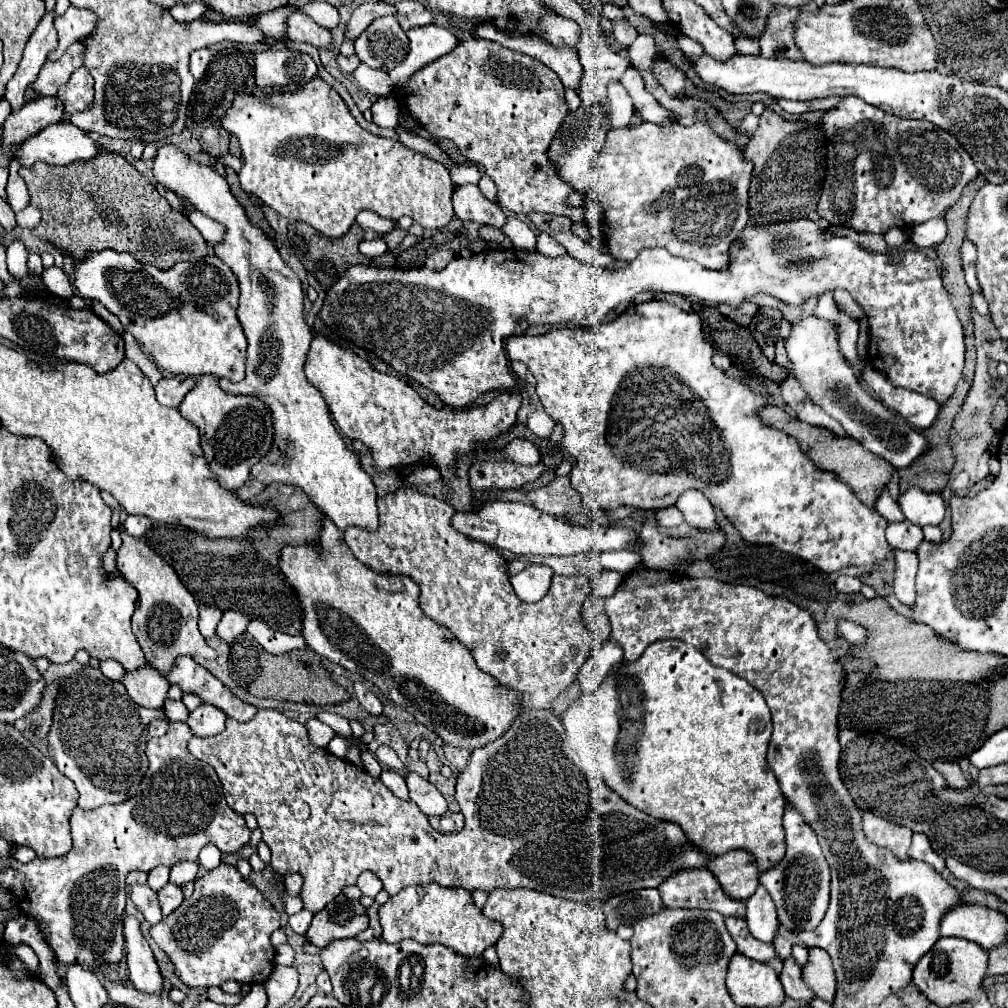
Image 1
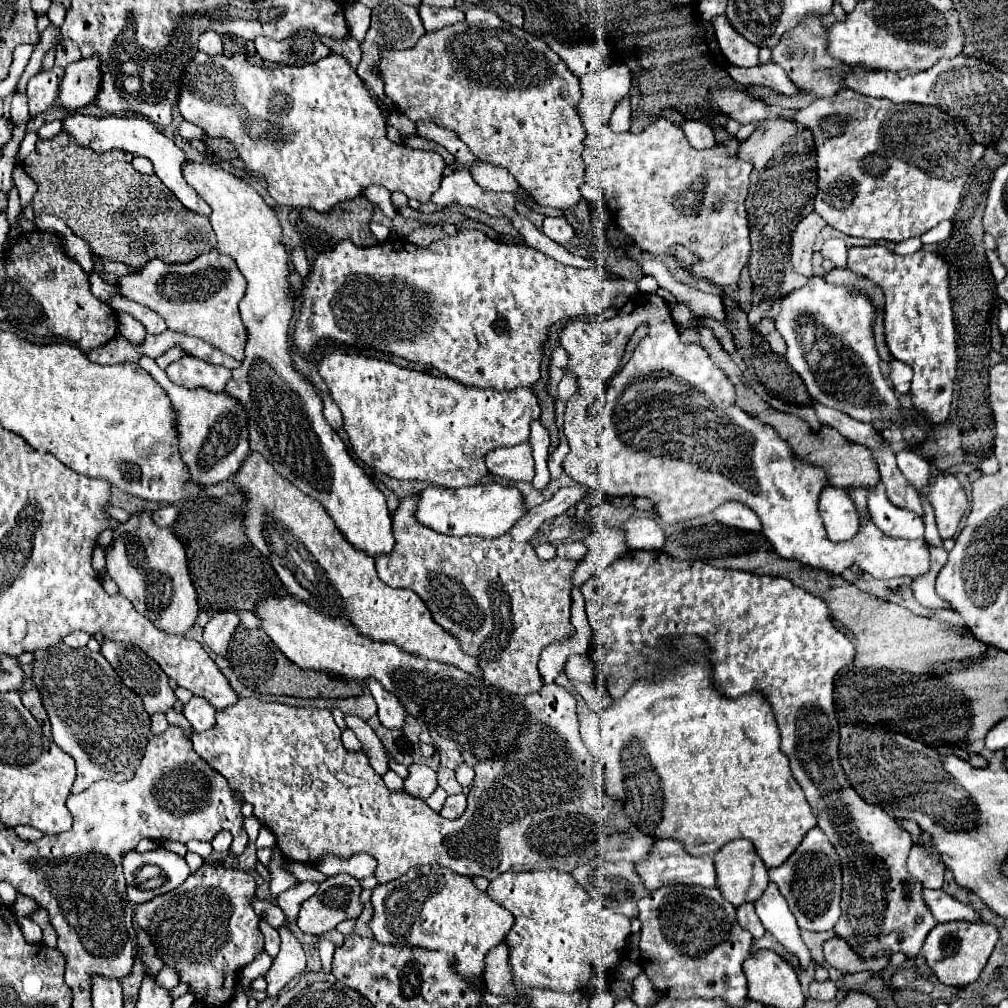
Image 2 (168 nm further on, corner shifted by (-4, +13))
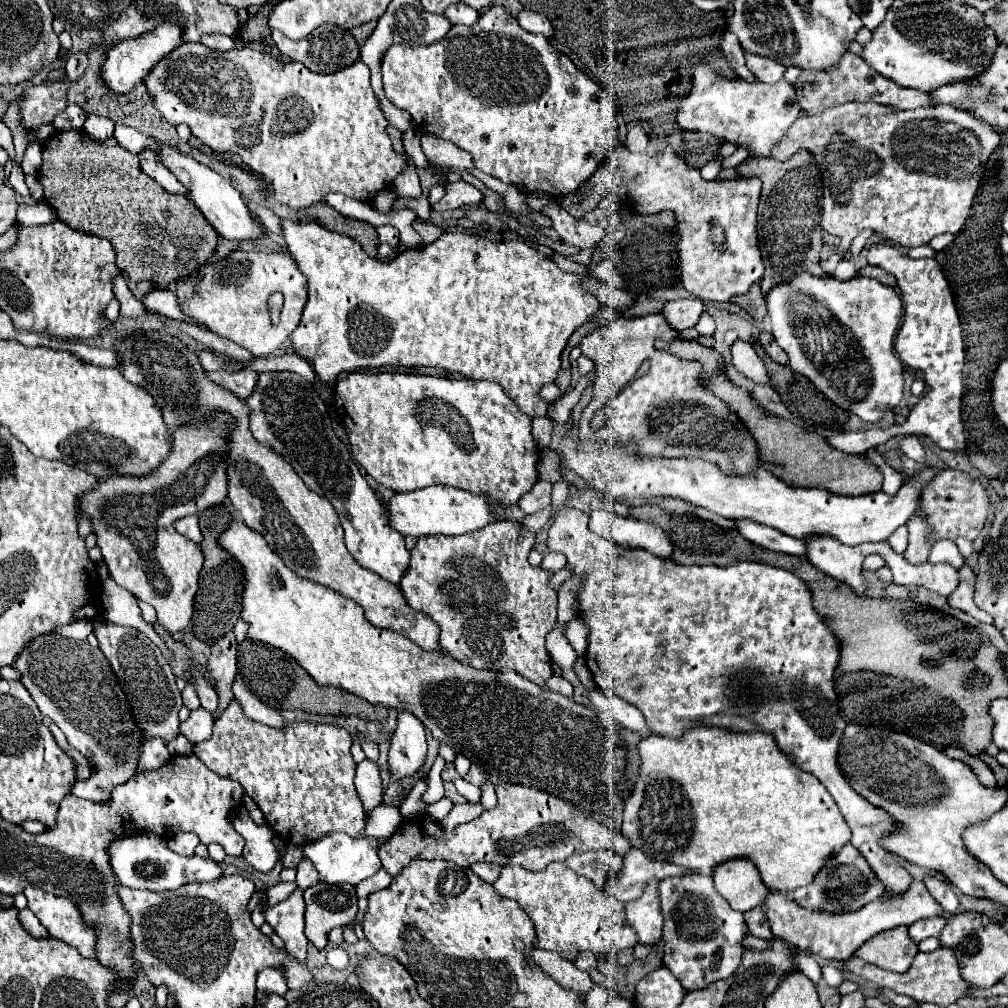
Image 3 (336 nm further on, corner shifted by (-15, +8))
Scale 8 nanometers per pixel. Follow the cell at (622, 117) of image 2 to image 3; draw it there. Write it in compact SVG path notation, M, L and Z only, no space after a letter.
M635 126L635 128L631 128L629 134L627 134L625 148L627 148L629 152L643 152L645 146L647 146L647 142L649 142L649 138L647 138L645 130L643 130L641 126Z

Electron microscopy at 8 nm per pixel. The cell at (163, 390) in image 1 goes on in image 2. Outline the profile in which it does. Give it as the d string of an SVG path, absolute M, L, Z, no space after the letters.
M182 357L166 367L166 375L180 387L206 387L210 391L224 391L224 385L230 379L230 369L206 363L196 357Z

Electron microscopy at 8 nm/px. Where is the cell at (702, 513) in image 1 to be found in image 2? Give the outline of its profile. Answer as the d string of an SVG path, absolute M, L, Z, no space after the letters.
M736 501L722 503L720 507L712 511L712 517L726 527L736 527L744 531L760 531L760 519L744 503L736 503Z

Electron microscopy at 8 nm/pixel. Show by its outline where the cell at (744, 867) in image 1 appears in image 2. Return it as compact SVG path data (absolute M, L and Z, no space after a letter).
M736 839L728 845L724 845L716 855L714 855L714 865L718 873L718 889L722 891L724 899L728 899L734 907L756 901L762 893L764 887L768 885L768 873L762 863L762 859L756 855L756 849L748 839Z

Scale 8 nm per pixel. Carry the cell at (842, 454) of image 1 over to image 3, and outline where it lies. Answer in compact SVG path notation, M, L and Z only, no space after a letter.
M675 338L671 342L659 340L659 342L655 342L655 348L667 350L673 356L679 356L683 360L701 364L701 368L703 368L701 380L705 382L705 386L711 388L715 392L715 396L719 396L739 416L739 420L747 426L747 430L755 436L761 466L765 470L769 470L773 476L777 476L779 480L783 480L785 484L795 486L795 488L825 488L825 490L841 494L841 496L861 496L861 494L873 494L873 492L881 490L883 476L863 454L839 452L839 450L831 448L825 442L825 438L815 432L807 432L777 416L765 416L765 410L761 410L753 402L749 392L731 384L723 370L719 372L719 364L711 360L711 348L701 346L699 342L687 342L681 338Z

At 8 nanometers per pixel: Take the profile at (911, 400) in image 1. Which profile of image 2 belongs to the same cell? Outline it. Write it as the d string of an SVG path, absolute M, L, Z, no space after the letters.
M892 359L888 379L898 393L908 393L910 391L910 381L912 381L912 369L906 363Z

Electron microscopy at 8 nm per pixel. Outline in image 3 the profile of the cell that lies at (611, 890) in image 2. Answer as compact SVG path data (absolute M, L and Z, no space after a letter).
M595 850L569 856L565 864L577 874L591 880L597 888L603 888L603 884L609 878L609 872L621 868L621 858L611 850Z

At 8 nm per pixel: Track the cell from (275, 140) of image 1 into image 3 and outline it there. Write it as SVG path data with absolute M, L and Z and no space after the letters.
M185 42L185 44L177 46L173 52L169 52L167 56L163 56L163 60L159 60L159 64L155 64L155 68L151 68L151 72L143 78L143 84L147 88L147 94L153 100L153 106L159 110L159 114L169 124L187 124L191 134L195 138L199 138L203 144L207 144L211 150L239 154L245 160L245 164L249 164L255 172L267 176L273 182L271 186L275 190L277 202L281 202L281 204L285 204L293 210L307 208L307 206L323 200L323 196L329 194L329 192L341 192L349 198L367 202L379 190L389 188L391 182L395 180L395 176L405 168L405 154L395 154L395 150L391 146L389 134L385 132L387 120L385 120L383 112L379 110L379 104L377 104L377 100L373 96L373 90L371 90L371 84L369 84L369 68L361 60L357 60L353 66L343 68L335 74L315 74L307 66L303 66L301 62L279 62L279 58L275 58L271 54L265 54L265 52L257 52L251 46L219 52L219 50L209 50L201 42Z

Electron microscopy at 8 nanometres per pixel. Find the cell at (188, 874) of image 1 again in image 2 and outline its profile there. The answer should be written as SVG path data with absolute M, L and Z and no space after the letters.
M188 841L188 843L186 843L186 849L188 849L190 853L200 855L202 859L208 859L208 855L212 853L212 845L210 845L208 841Z

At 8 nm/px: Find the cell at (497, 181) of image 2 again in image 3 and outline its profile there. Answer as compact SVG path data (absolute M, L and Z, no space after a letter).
M433 134L421 136L421 150L425 152L427 160L441 168L455 168L455 170L471 170L473 160L471 154L457 148L453 142L441 140Z

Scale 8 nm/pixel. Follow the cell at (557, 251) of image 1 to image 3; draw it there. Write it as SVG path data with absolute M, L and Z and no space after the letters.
M559 204L545 206L543 214L547 214L553 220L553 228L557 230L557 234L561 236L561 240L565 244L577 246L581 250L587 250L587 248L593 250L593 248L597 248L597 244L605 236L599 226L587 224L585 220L575 220Z

